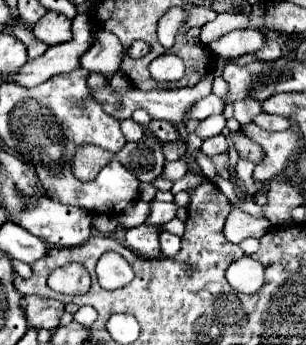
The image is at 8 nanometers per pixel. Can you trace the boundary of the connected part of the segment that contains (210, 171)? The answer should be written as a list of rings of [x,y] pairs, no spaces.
[[[196,151],[196,161],[202,169],[202,173],[208,177],[208,179],[214,179],[218,173],[216,173],[216,163],[214,163],[214,157],[208,157],[204,155],[202,151]]]

